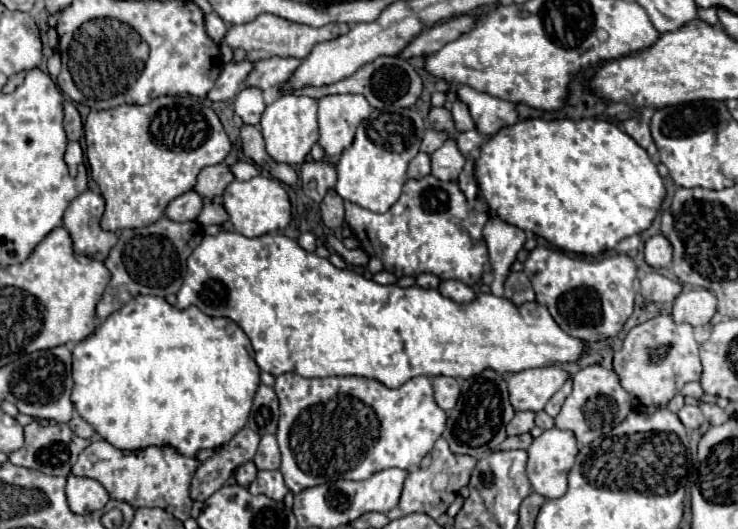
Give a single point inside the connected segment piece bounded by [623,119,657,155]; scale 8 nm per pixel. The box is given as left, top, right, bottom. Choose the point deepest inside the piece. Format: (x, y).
(637, 129)

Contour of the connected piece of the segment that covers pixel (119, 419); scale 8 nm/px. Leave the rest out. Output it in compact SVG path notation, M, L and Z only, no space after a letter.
M137 295L129 303L123 305L119 311L111 313L97 327L97 331L91 337L87 337L87 339L83 339L75 345L75 349L73 349L73 381L75 381L75 387L73 387L71 399L73 399L73 405L75 405L77 413L85 421L91 421L91 427L101 435L101 439L105 439L107 443L115 445L121 451L145 449L145 447L151 447L151 445L171 445L177 453L193 457L201 449L213 449L213 447L219 447L219 445L227 443L237 431L241 431L245 427L251 405L253 405L253 395L255 395L255 391L260 385L260 369L251 355L253 355L253 347L251 347L249 337L231 319L207 317L205 313L201 313L193 305L189 309L177 309L175 305L167 303L163 297Z

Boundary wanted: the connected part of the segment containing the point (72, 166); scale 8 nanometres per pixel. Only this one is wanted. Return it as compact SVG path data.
M69 141L67 151L65 151L65 163L69 167L69 174L77 175L77 168L83 163L83 150L79 142Z

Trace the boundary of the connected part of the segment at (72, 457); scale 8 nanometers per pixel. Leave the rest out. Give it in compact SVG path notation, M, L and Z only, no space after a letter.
M37 421L29 423L23 427L25 431L25 443L21 449L17 449L15 453L9 455L9 461L13 465L21 465L27 469L37 469L45 475L59 475L59 477L67 477L73 463L77 461L77 455L91 445L91 439L81 439L75 437L75 433L71 433L69 425L65 423L55 423L55 425L39 425Z

